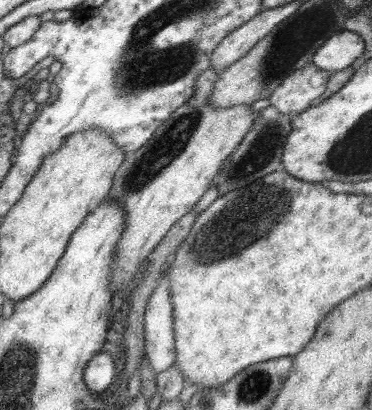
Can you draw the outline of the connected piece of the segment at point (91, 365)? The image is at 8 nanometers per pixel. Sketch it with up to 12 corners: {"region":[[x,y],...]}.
{"region":[[95,353],[83,371],[84,386],[103,392],[114,384],[115,364]]}

